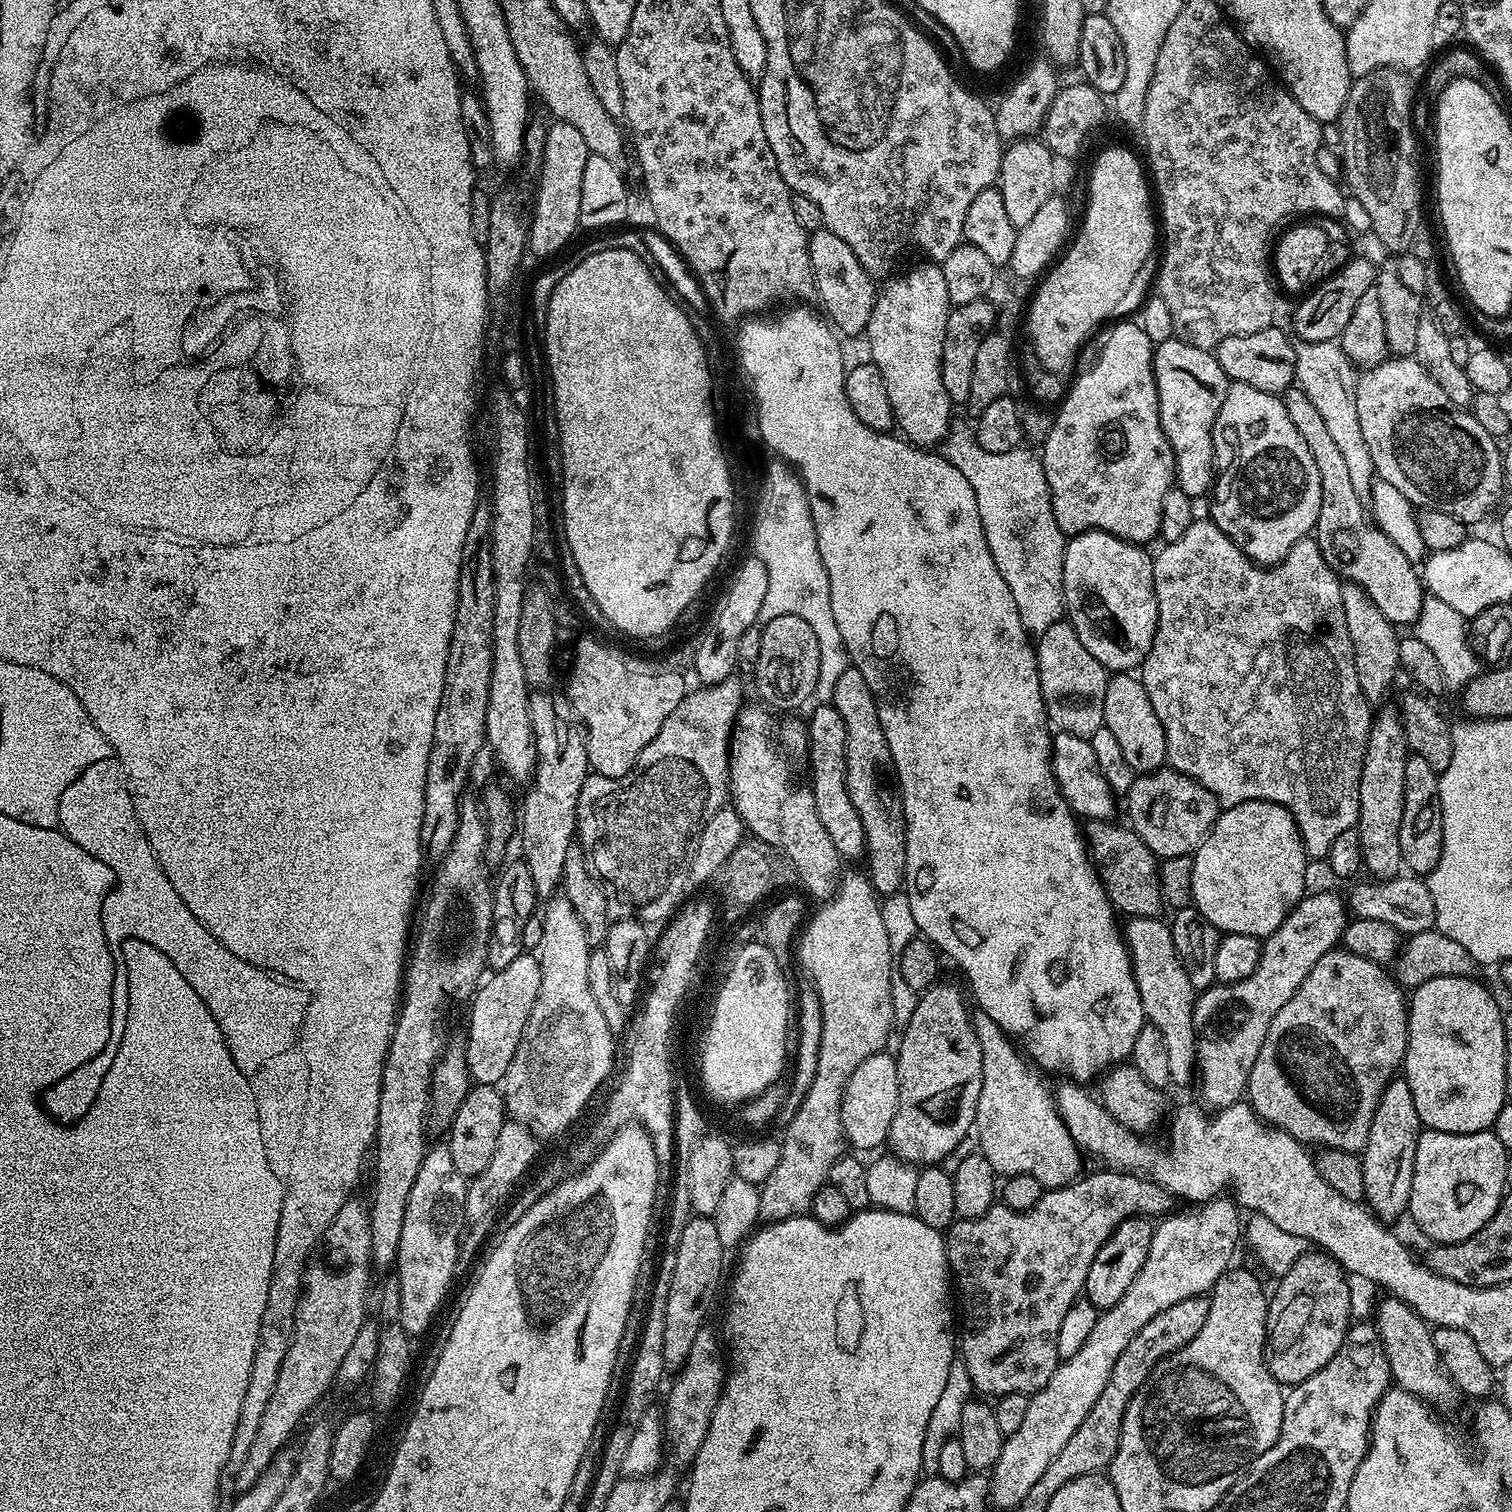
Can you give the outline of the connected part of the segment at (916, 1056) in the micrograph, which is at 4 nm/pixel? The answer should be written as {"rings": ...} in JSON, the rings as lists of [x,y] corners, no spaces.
{"rings":[[[937,982],[925,992],[919,993],[910,1020],[902,1026],[901,1032],[904,1033],[900,1036],[900,1052],[895,1053],[898,1110],[894,1114],[894,1122],[890,1122],[887,1147],[897,1160],[913,1166],[939,1165],[946,1154],[958,1146],[958,1142],[969,1139],[976,1123],[978,1094],[982,1094],[982,1046],[978,1046],[976,1027],[972,1024],[972,1012],[965,989],[960,989],[956,984],[944,983]]]}

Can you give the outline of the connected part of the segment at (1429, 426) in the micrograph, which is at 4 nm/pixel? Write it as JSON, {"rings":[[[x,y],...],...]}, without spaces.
{"rings":[[[1389,358],[1383,360],[1378,366],[1367,369],[1359,377],[1356,386],[1356,401],[1358,402],[1358,423],[1362,426],[1362,438],[1366,438],[1366,446],[1370,450],[1370,458],[1374,462],[1374,470],[1377,477],[1390,482],[1390,486],[1395,486],[1417,509],[1433,508],[1434,510],[1442,510],[1446,514],[1458,518],[1465,526],[1473,526],[1472,524],[1478,523],[1492,507],[1495,509],[1501,503],[1500,495],[1504,496],[1506,491],[1502,448],[1498,443],[1497,437],[1491,436],[1483,428],[1482,422],[1478,422],[1472,417],[1471,411],[1460,408],[1454,402],[1450,402],[1450,398],[1446,398],[1446,393],[1442,390],[1442,386],[1438,386],[1438,382],[1434,382],[1434,378],[1430,378],[1430,374],[1415,358]]]}

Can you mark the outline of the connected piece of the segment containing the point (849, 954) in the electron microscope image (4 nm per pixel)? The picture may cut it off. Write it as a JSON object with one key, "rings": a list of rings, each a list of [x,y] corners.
{"rings":[[[845,871],[840,878],[840,886],[837,888],[831,900],[823,901],[819,905],[820,908],[810,919],[803,925],[802,931],[798,936],[798,948],[800,944],[800,964],[805,968],[807,979],[811,980],[816,988],[816,993],[820,999],[820,1009],[822,1010],[822,1038],[820,1039],[820,1049],[818,1050],[818,1062],[816,1063],[815,1072],[811,1073],[804,1096],[800,1100],[800,1109],[792,1116],[792,1121],[785,1130],[783,1140],[780,1146],[782,1150],[782,1158],[778,1158],[778,1167],[775,1168],[774,1174],[770,1174],[770,1178],[766,1178],[764,1184],[759,1185],[760,1190],[760,1214],[765,1221],[775,1222],[785,1220],[787,1216],[803,1216],[811,1209],[812,1199],[818,1194],[818,1190],[825,1187],[828,1171],[830,1166],[839,1158],[845,1155],[846,1141],[844,1131],[842,1130],[842,1114],[840,1107],[842,1106],[842,1094],[846,1090],[846,1082],[850,1082],[850,1074],[854,1074],[854,1070],[858,1070],[858,1066],[862,1066],[862,1062],[866,1062],[866,1058],[870,1058],[874,1054],[885,1051],[884,1043],[888,1040],[888,1035],[894,1029],[893,1010],[891,1008],[891,980],[894,977],[894,953],[890,946],[890,938],[886,934],[886,926],[882,923],[882,910],[880,909],[880,900],[875,888],[872,887],[872,881],[868,879],[863,871],[848,872]]]}

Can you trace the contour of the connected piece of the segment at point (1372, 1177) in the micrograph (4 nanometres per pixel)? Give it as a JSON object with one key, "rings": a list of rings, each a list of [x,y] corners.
{"rings":[[[1394,1078],[1384,1087],[1382,1098],[1374,1110],[1374,1122],[1370,1122],[1370,1134],[1362,1149],[1362,1178],[1364,1200],[1373,1216],[1384,1222],[1396,1220],[1408,1211],[1410,1190],[1414,1182],[1414,1154],[1422,1125],[1414,1106],[1414,1094],[1410,1094],[1408,1081]]]}

